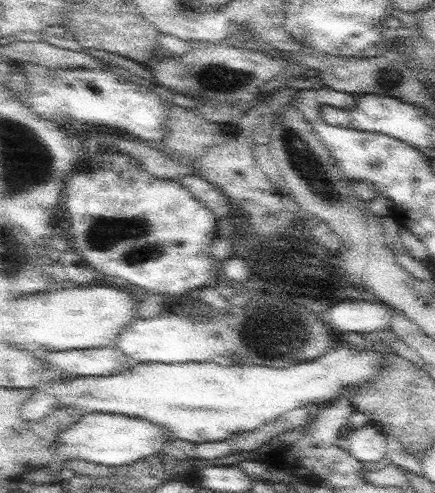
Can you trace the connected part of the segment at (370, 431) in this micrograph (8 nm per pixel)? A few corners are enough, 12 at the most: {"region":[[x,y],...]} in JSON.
{"region":[[369,424],[351,430],[345,446],[362,462],[383,462],[385,434]]}

